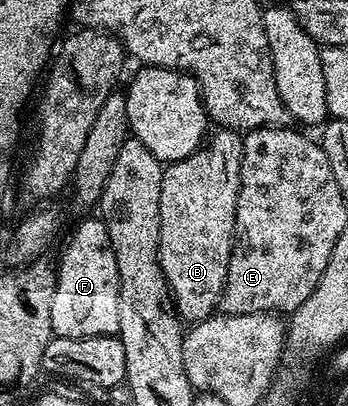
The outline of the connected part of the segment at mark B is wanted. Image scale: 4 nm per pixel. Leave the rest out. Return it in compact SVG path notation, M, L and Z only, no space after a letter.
M217 129L211 137L207 139L205 145L195 150L190 156L186 156L177 162L169 162L164 166L162 176L162 196L160 197L160 267L164 273L164 279L168 281L168 292L170 301L175 313L179 315L185 323L195 324L211 318L214 311L220 304L220 293L224 291L226 284L226 272L230 264L232 255L232 239L236 236L236 205L238 204L238 192L240 191L240 173L242 172L242 152L244 151L243 137L237 131Z

